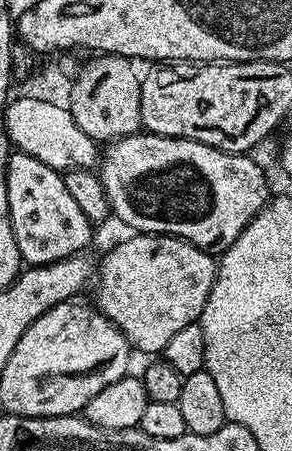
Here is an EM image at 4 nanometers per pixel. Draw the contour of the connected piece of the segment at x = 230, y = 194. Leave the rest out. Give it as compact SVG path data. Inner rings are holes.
M148 132L129 134L108 143L99 158L99 177L112 217L130 226L130 231L169 234L172 238L182 238L184 242L210 252L224 252L228 246L235 244L235 240L239 240L243 230L271 197L269 182L253 156L228 154L195 140Z

